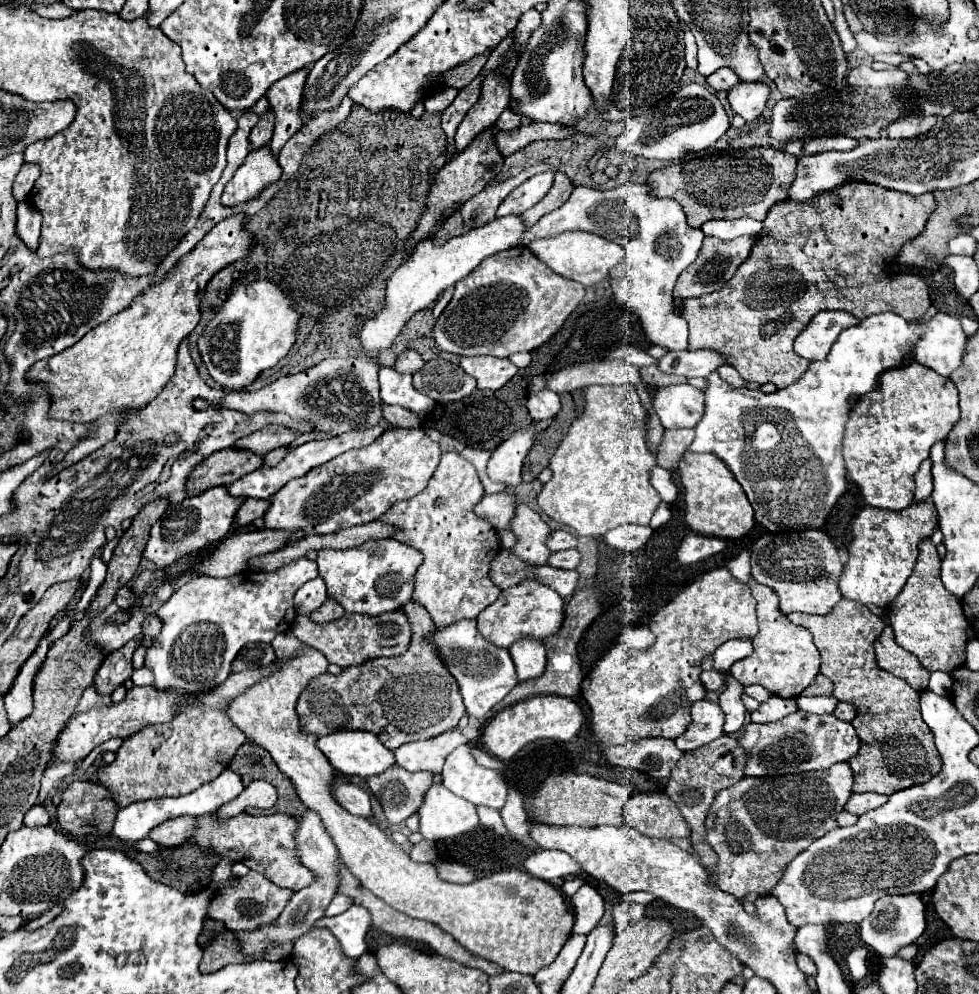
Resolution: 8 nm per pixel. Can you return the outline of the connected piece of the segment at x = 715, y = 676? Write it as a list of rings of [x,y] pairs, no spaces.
[[[706,670],[702,672],[702,682],[706,686],[706,690],[718,690],[724,686],[724,674],[722,672],[716,672],[716,670]]]

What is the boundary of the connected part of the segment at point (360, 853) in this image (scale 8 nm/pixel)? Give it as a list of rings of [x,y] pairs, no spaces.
[[[292,632],[278,634],[274,638],[272,646],[276,650],[276,660],[274,662],[280,664],[278,670],[264,676],[258,684],[254,684],[244,694],[240,694],[236,700],[232,700],[232,704],[228,708],[228,716],[246,734],[248,740],[260,744],[262,748],[266,748],[272,754],[278,768],[294,782],[300,800],[310,810],[316,810],[320,814],[326,830],[330,832],[334,844],[338,846],[338,852],[340,852],[346,868],[362,882],[362,886],[366,886],[370,892],[374,892],[378,898],[382,898],[392,908],[400,910],[402,914],[406,914],[410,918],[428,920],[428,922],[436,924],[438,928],[442,928],[444,932],[454,936],[454,940],[458,940],[466,950],[470,950],[472,954],[476,954],[484,960],[494,962],[496,966],[500,966],[508,972],[536,974],[540,968],[552,964],[556,960],[556,956],[560,954],[564,942],[572,934],[574,916],[570,914],[562,892],[558,888],[554,888],[550,882],[538,880],[524,870],[502,870],[502,872],[490,874],[490,876],[480,878],[480,880],[470,882],[470,884],[450,884],[450,882],[438,878],[438,872],[436,872],[434,864],[414,862],[378,826],[370,824],[362,816],[352,816],[334,798],[330,798],[332,796],[330,794],[330,784],[334,780],[334,768],[330,766],[328,758],[318,750],[316,736],[302,734],[298,714],[296,714],[296,702],[298,702],[300,692],[310,684],[310,680],[314,676],[320,676],[328,670],[328,660],[322,652],[318,652],[314,648],[308,648],[304,642],[294,638]]]

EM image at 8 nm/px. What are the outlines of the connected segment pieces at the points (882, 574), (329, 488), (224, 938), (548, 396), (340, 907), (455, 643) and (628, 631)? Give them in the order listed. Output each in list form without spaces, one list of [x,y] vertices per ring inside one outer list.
[[[932,502],[910,504],[902,512],[864,508],[852,526],[854,540],[848,546],[850,558],[838,584],[842,596],[866,606],[886,608],[900,594],[906,578],[912,574],[914,562],[918,558],[918,542],[922,538],[930,538],[936,526],[938,518]]]
[[[388,426],[370,446],[340,454],[338,458],[322,466],[316,466],[314,470],[310,470],[310,474],[294,478],[286,486],[282,486],[282,490],[276,492],[274,498],[270,498],[270,506],[262,516],[264,528],[286,532],[302,530],[304,534],[332,534],[342,528],[368,524],[380,518],[396,500],[410,500],[412,496],[422,492],[430,476],[434,474],[438,462],[440,462],[438,442],[432,442],[420,428]]]
[[[224,932],[214,936],[214,940],[210,940],[204,946],[204,954],[200,960],[200,972],[216,972],[220,968],[224,968],[226,964],[246,964],[252,962],[252,956],[244,954],[240,948],[238,938],[232,932]]]
[[[540,390],[532,392],[526,400],[526,408],[534,420],[554,418],[560,412],[560,398],[552,390]]]
[[[336,894],[336,896],[332,898],[332,902],[330,902],[330,906],[326,908],[326,916],[342,914],[342,912],[344,912],[344,910],[348,910],[352,904],[354,904],[354,902],[350,902],[350,900],[348,900],[348,896],[344,896],[344,894]]]
[[[460,620],[446,628],[436,628],[430,636],[430,642],[438,650],[442,662],[448,666],[448,672],[456,678],[468,714],[474,718],[488,716],[488,712],[518,684],[510,652],[486,642],[486,638],[478,634],[476,620]]]
[[[626,626],[624,632],[620,633],[618,642],[624,642],[634,650],[646,650],[648,646],[654,644],[654,634],[647,626]]]

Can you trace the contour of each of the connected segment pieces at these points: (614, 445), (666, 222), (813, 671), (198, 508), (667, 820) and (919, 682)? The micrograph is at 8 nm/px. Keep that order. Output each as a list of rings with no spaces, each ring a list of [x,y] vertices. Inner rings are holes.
[[[590,386],[586,388],[586,394],[584,394],[584,410],[580,416],[574,418],[574,422],[570,424],[570,430],[568,434],[562,438],[560,446],[556,448],[554,456],[550,458],[550,470],[552,470],[552,478],[542,486],[542,492],[538,494],[538,506],[542,508],[542,512],[546,516],[550,516],[552,520],[560,522],[560,524],[566,524],[570,528],[574,528],[578,532],[578,536],[602,536],[604,534],[604,540],[608,546],[616,548],[616,550],[622,550],[622,552],[636,552],[638,548],[642,548],[648,538],[652,536],[652,528],[650,527],[650,518],[654,514],[654,510],[658,508],[658,504],[662,502],[660,494],[654,490],[654,486],[650,484],[650,470],[656,466],[656,456],[648,450],[648,444],[646,444],[646,410],[642,408],[640,404],[640,398],[636,394],[636,388],[634,386]]]
[[[626,182],[618,188],[612,190],[598,190],[598,188],[588,188],[588,186],[576,186],[572,196],[568,198],[568,202],[564,206],[560,206],[558,210],[544,215],[534,226],[529,228],[522,240],[523,246],[528,246],[528,242],[546,236],[554,236],[554,234],[562,234],[562,232],[570,232],[570,230],[584,230],[584,232],[592,232],[598,236],[604,236],[606,240],[612,240],[616,244],[620,244],[626,250],[626,256],[620,264],[616,264],[610,270],[610,286],[614,290],[614,296],[620,304],[632,308],[638,318],[642,320],[644,332],[648,336],[648,340],[652,344],[664,346],[668,350],[686,350],[688,348],[688,326],[686,320],[682,320],[680,316],[674,314],[674,298],[672,298],[672,288],[678,280],[678,276],[682,274],[682,270],[686,270],[686,266],[690,266],[702,246],[702,238],[706,236],[716,236],[720,240],[734,240],[738,236],[758,236],[762,230],[762,222],[752,220],[752,218],[738,218],[738,220],[710,220],[702,226],[702,230],[688,226],[686,222],[686,214],[682,210],[682,206],[678,202],[674,202],[672,198],[656,198],[650,194],[650,186],[646,182],[636,184],[636,182]]]
[[[754,578],[748,582],[752,596],[758,600],[758,622],[760,632],[754,636],[754,652],[738,660],[730,674],[744,686],[748,684],[760,684],[766,690],[770,690],[776,696],[782,698],[796,698],[800,692],[810,686],[818,674],[820,668],[820,654],[818,648],[812,642],[812,634],[800,626],[794,626],[788,622],[788,618],[778,608],[778,596],[768,586],[758,584]]]
[[[216,486],[216,488],[204,490],[202,494],[188,496],[178,504],[170,504],[162,514],[162,518],[158,518],[158,522],[150,530],[144,558],[152,560],[158,570],[168,570],[180,558],[188,554],[196,554],[202,548],[208,548],[210,544],[214,544],[216,540],[222,540],[228,534],[240,504],[242,504],[242,498],[230,496],[226,486]]]
[[[634,792],[624,806],[624,820],[638,832],[652,838],[688,838],[690,828],[678,806],[666,794]]]
[[[886,626],[882,630],[882,634],[876,638],[874,642],[874,652],[876,652],[876,660],[878,666],[898,678],[902,678],[904,682],[908,682],[916,692],[922,692],[928,688],[928,678],[930,672],[926,672],[920,664],[918,658],[914,658],[914,654],[906,654],[906,650],[902,650],[896,642],[894,642],[894,634],[890,630],[890,626]]]

